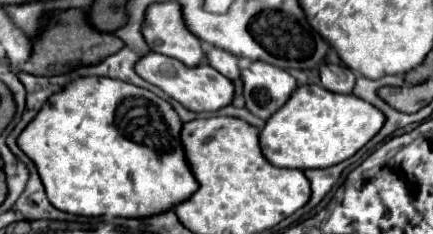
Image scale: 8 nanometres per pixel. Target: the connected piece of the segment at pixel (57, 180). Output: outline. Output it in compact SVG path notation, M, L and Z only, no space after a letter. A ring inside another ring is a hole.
M95 76L95 78L77 78L75 82L71 82L71 86L65 86L59 94L55 94L55 98L49 98L49 102L35 116L35 120L21 132L17 144L35 162L37 172L41 176L41 182L45 186L47 198L57 210L69 212L69 214L75 214L75 216L149 218L149 216L157 216L157 214L163 214L167 210L173 210L177 204L189 200L195 194L195 190L199 190L199 182L195 180L195 176L191 172L191 166L187 162L187 156L185 156L185 148L183 148L183 142L181 142L181 130L183 130L183 120L179 118L179 114L175 112L175 108L167 100L159 98L157 94L153 94L145 88L133 86L133 84L119 82L119 80L113 80L113 78Z

